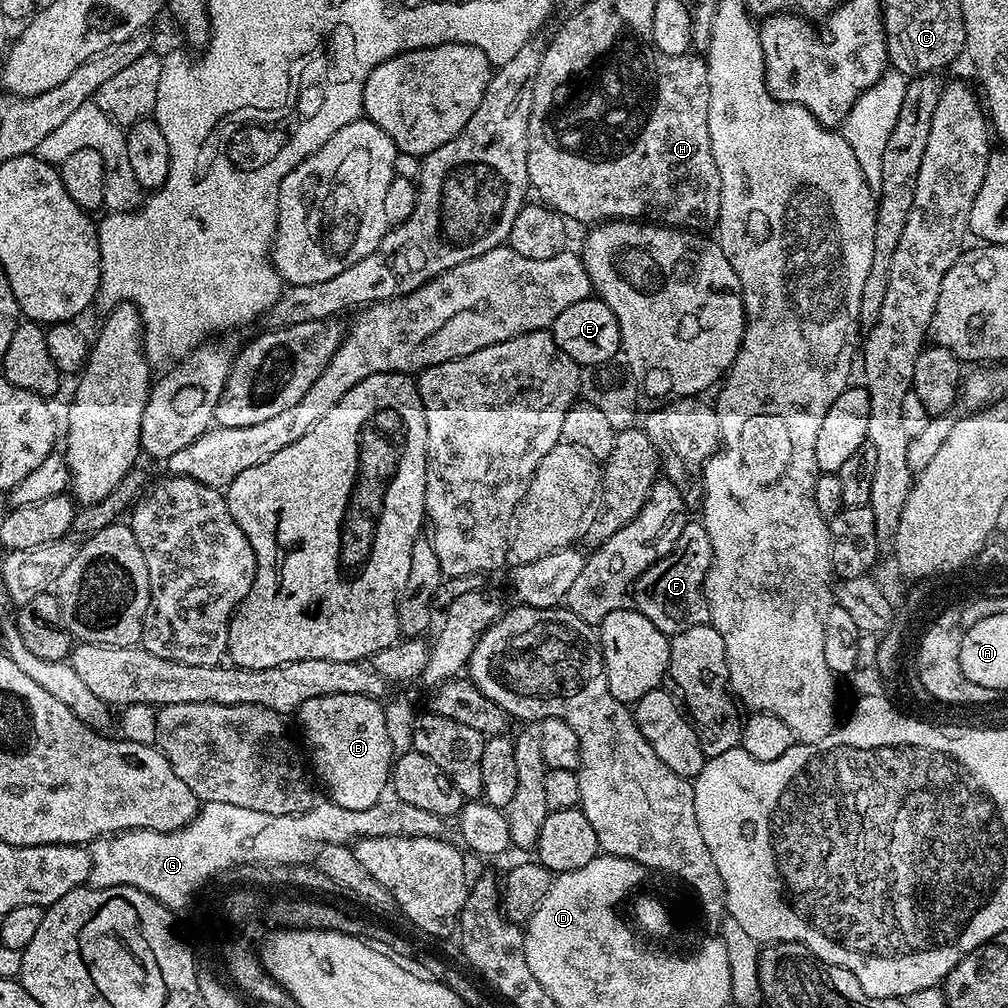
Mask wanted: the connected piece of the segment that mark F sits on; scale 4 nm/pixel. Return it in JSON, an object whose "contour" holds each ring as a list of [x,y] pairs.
{"contour":[[[689,522],[682,530],[682,538],[674,542],[670,554],[663,556],[654,566],[650,566],[632,585],[631,603],[636,611],[641,612],[658,630],[671,638],[685,632],[686,626],[698,626],[700,616],[711,621],[708,609],[708,593],[698,594],[698,582],[704,582],[712,569],[712,543],[710,534],[706,534],[703,523]]]}

